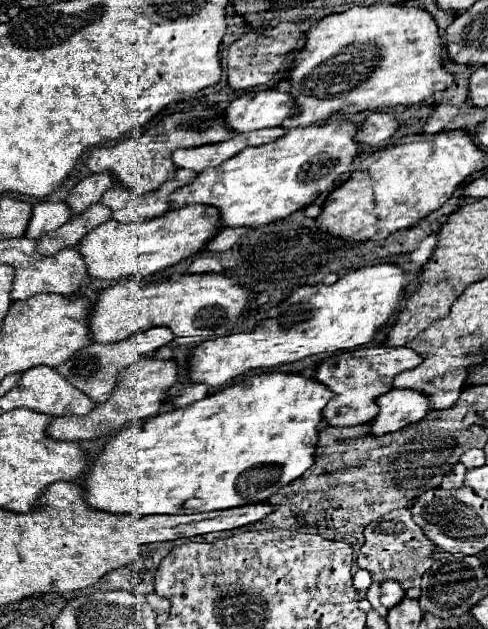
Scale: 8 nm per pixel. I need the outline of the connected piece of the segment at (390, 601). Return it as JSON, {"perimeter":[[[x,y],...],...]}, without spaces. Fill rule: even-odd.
{"perimeter":[[[396,581],[380,583],[380,601],[382,601],[384,607],[396,605],[402,597],[404,597],[404,591],[402,591],[400,583],[396,583]]]}

